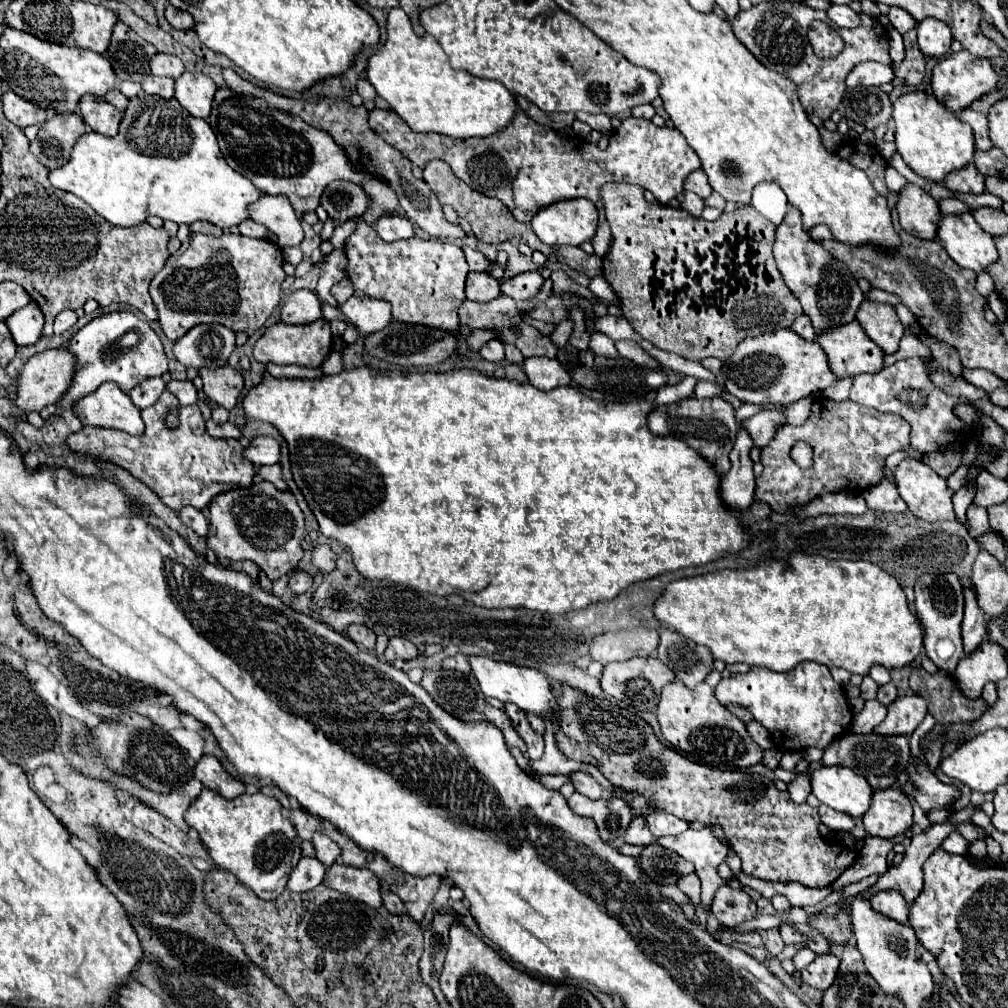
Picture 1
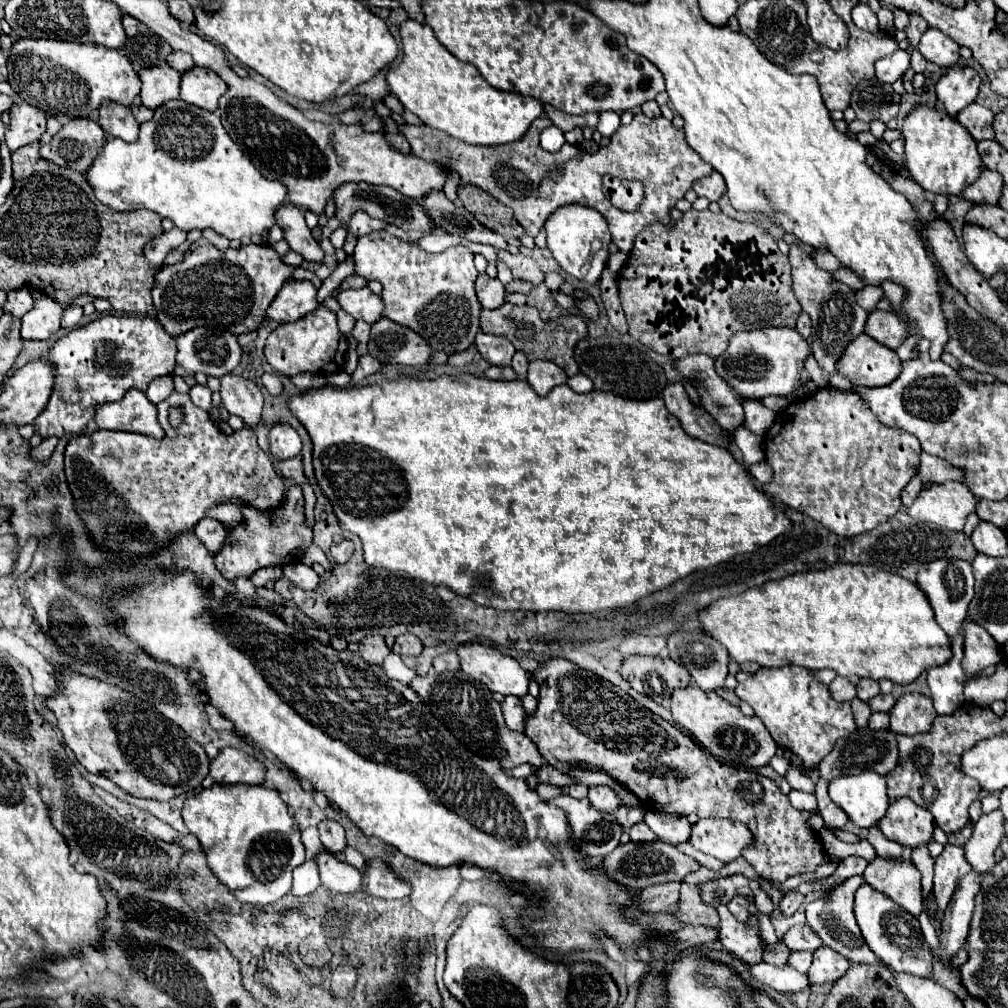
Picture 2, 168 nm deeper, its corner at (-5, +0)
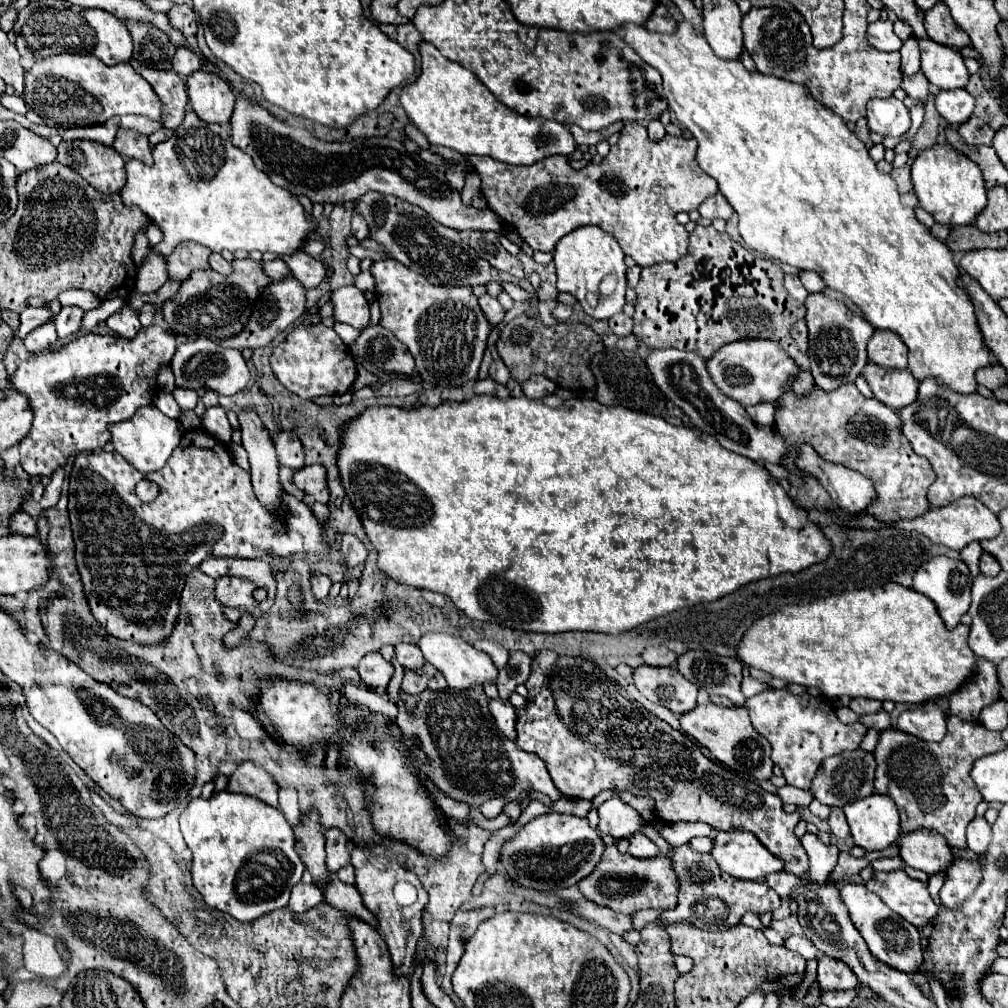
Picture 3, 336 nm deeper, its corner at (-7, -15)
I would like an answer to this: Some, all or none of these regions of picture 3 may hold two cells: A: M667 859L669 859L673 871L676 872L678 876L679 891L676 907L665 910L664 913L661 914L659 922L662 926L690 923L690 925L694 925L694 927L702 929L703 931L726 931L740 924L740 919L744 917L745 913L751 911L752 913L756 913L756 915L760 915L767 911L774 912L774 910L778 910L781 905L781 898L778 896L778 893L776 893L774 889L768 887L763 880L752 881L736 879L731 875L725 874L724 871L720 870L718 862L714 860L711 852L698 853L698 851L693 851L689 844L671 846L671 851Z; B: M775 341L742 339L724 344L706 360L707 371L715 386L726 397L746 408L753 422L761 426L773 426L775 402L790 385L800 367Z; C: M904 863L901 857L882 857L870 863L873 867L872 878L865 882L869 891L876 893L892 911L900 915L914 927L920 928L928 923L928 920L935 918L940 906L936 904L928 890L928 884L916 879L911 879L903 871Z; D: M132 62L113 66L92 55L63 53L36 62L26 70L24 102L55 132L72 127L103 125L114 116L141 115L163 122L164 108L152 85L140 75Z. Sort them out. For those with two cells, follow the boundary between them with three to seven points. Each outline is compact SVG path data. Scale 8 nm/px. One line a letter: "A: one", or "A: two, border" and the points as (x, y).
A: one
B: two, border (774, 403), (769, 401), (756, 402), (745, 407)
C: two, border (901, 868), (889, 871), (875, 870), (873, 872)
D: one

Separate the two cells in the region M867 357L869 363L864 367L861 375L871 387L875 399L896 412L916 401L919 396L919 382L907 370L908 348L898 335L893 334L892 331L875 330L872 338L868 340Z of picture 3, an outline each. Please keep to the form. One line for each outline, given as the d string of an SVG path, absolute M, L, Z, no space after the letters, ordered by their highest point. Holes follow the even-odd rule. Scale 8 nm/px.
M875 330L868 340L867 357L869 362L884 369L908 368L908 348L892 331Z
M869 362L861 375L867 381L868 386L871 387L875 399L896 412L902 410L903 407L912 405L913 401L916 401L919 396L919 382L907 369L884 369L884 367L878 367Z

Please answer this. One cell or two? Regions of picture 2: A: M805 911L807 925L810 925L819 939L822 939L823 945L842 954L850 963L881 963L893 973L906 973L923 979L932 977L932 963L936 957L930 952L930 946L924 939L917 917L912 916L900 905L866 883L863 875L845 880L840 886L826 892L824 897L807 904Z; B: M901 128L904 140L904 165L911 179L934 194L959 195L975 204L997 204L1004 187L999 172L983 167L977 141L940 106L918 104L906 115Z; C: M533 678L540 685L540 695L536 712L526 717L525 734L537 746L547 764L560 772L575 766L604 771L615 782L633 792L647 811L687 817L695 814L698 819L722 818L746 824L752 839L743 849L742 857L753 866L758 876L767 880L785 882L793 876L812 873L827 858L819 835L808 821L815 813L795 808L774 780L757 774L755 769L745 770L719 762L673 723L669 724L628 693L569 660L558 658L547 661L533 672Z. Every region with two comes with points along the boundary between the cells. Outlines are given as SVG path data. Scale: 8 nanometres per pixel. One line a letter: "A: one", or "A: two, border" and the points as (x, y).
A: two, border (865, 883), (854, 893), (852, 909), (863, 940), (880, 962)
B: two, border (983, 167), (977, 177), (960, 195)
C: one

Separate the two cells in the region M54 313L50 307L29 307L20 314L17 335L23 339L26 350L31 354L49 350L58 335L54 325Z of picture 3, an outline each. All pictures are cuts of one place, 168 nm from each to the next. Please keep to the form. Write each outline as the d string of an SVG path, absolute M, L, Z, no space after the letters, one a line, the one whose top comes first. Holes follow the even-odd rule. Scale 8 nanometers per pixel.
M29 307L20 314L20 328L17 335L24 340L28 333L41 327L44 323L53 322L54 313L50 307Z
M54 322L44 323L41 327L36 327L36 330L28 333L24 338L24 346L31 354L41 353L49 350L49 347L56 343L58 335Z

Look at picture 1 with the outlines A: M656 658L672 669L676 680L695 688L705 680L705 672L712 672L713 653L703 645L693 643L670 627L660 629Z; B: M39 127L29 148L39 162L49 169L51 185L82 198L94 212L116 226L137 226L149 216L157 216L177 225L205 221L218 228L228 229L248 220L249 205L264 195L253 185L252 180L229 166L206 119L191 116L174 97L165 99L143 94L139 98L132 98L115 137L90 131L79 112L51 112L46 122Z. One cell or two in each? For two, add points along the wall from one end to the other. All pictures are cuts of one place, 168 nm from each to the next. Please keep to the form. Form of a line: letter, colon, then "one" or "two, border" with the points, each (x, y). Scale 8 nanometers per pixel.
A: one
B: two, border (88, 129), (72, 147), (68, 160), (59, 167), (49, 171)

